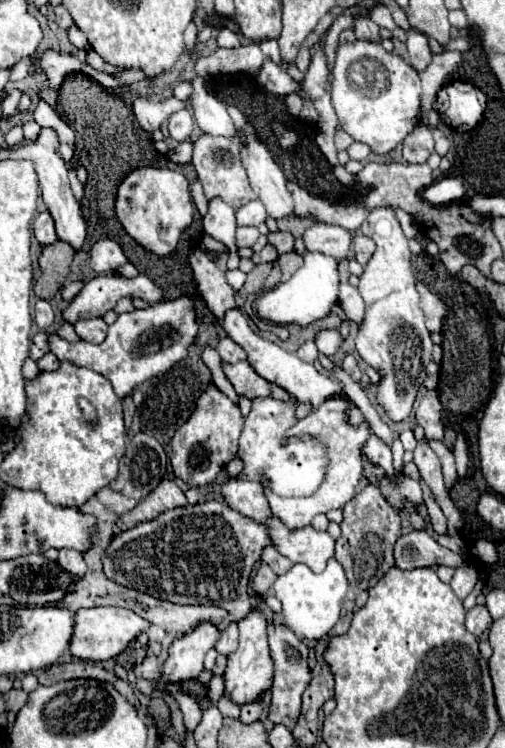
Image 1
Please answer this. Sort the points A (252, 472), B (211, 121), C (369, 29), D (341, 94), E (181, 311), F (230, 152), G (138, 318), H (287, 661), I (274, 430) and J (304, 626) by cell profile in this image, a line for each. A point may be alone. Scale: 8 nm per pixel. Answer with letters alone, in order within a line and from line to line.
A I
B
C
D
E G
F
H
J

